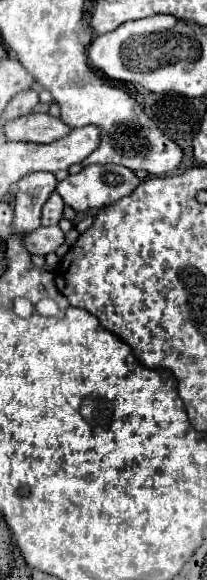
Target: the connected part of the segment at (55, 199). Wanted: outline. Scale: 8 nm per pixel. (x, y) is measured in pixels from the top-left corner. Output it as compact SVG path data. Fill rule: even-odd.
M53 192L51 196L49 196L49 200L45 202L45 206L43 206L43 218L41 218L41 222L43 222L43 226L51 226L51 224L57 224L59 220L61 220L61 216L63 216L63 200L61 200L61 196L57 194L57 192Z

